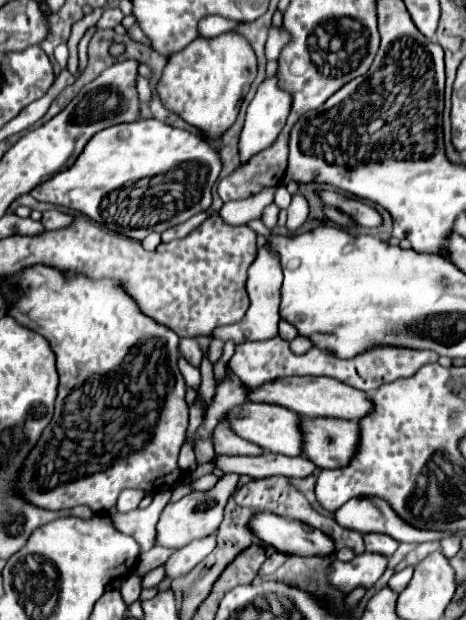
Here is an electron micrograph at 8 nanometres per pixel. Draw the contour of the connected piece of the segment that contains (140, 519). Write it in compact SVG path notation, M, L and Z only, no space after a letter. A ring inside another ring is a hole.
M160 493L154 495L152 505L146 509L134 509L130 513L112 513L110 517L114 517L120 531L136 539L136 543L140 545L140 553L144 553L154 547L156 523L168 501L170 501L170 493Z

